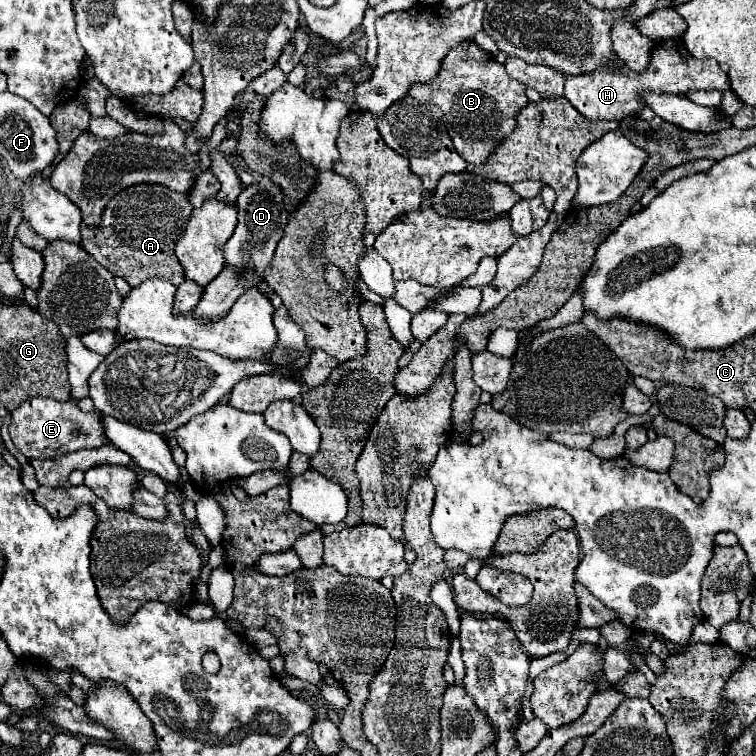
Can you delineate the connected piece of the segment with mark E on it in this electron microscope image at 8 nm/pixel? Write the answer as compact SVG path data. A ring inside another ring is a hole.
M34 398L26 400L12 412L10 420L10 438L22 456L34 460L58 458L82 448L98 448L106 444L106 436L100 426L98 412L82 412L74 402L56 402L50 398Z

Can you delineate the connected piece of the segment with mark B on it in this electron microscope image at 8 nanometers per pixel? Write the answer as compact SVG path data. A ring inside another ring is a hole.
M466 42L446 54L434 80L414 84L410 88L410 96L418 102L440 106L456 152L468 164L478 168L480 164L486 164L486 158L494 152L494 148L514 130L518 112L530 102L524 90L526 86L512 80L506 74L504 64L496 62L492 54L480 50L474 42Z

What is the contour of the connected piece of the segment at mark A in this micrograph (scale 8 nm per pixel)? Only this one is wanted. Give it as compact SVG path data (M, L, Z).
M134 184L120 190L108 202L98 226L80 226L82 248L114 276L122 276L132 288L148 278L162 278L180 286L184 282L184 272L174 254L174 246L182 236L190 214L192 206L186 194L172 192L160 184Z

